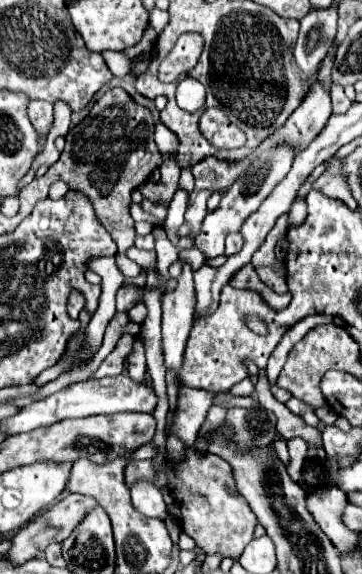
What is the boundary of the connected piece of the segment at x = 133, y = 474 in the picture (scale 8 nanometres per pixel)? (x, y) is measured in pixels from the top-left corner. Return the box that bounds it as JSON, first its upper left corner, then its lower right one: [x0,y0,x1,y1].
[125,459,155,485]

